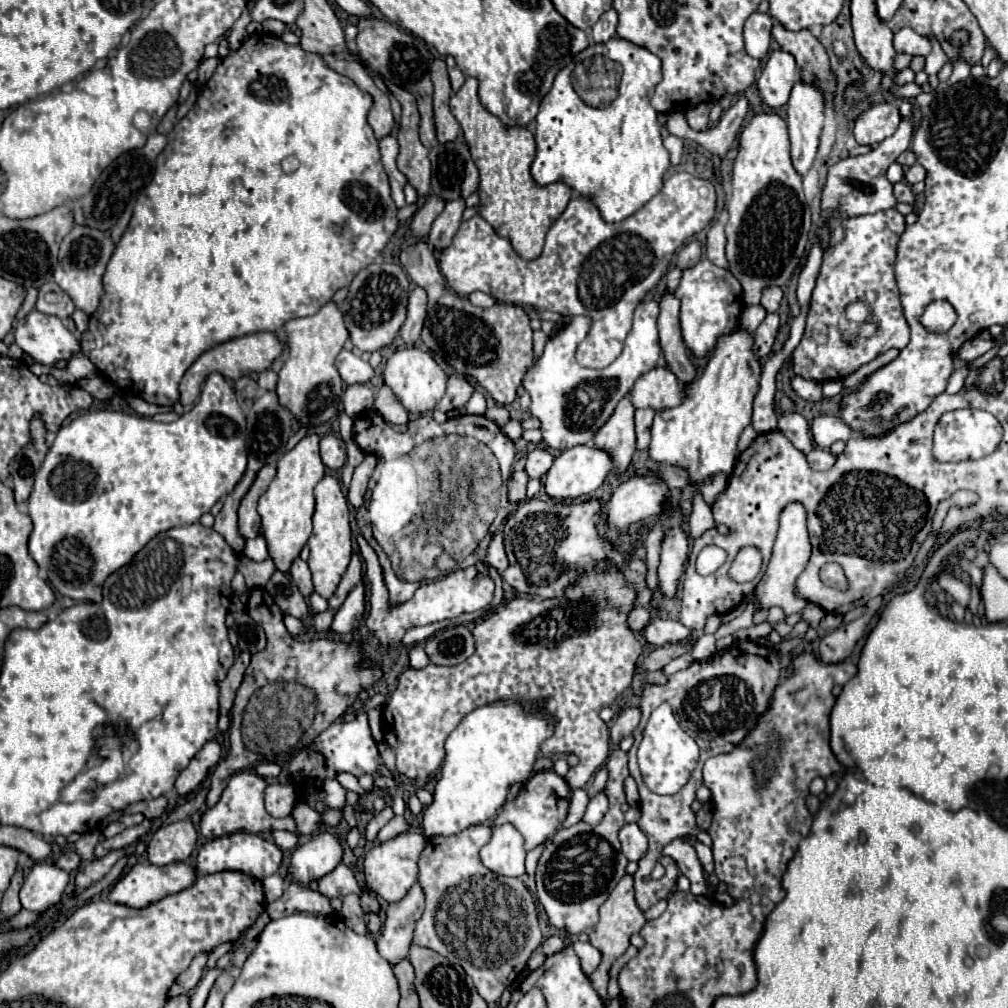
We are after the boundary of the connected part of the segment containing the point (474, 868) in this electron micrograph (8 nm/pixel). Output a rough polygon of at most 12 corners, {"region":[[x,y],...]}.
{"region":[[474,825],[428,839],[414,943],[486,1003],[542,943],[518,877],[488,871]]}

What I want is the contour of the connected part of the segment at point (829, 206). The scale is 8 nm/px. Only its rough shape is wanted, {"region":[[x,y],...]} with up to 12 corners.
{"region":[[912,117],[866,155],[830,167],[826,221],[896,207],[886,169],[910,147]]}

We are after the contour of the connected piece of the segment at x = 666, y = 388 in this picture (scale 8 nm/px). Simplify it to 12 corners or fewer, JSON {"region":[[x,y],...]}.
{"region":[[668,367],[640,375],[634,407],[654,411],[680,403],[680,383]]}

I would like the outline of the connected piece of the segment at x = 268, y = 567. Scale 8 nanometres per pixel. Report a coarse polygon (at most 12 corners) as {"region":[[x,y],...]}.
{"region":[[238,557],[238,571],[250,589],[264,589],[276,565]]}

